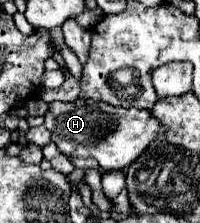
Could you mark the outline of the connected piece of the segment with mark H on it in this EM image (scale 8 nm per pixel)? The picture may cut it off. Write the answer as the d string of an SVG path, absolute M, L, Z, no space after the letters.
M95 100L51 102L45 114L45 128L51 132L51 142L69 158L95 158L103 170L125 170L137 160L145 148L165 128L151 116L149 110L115 108Z

